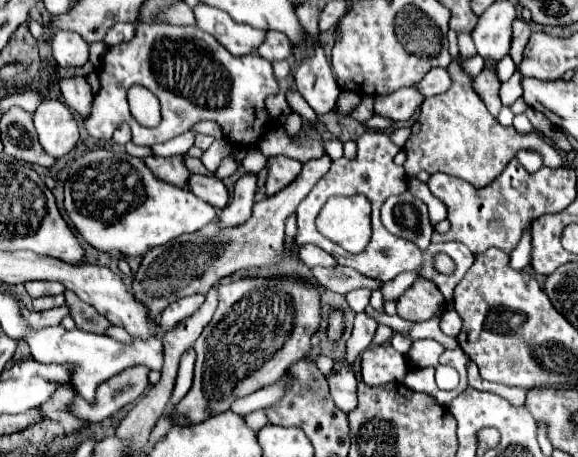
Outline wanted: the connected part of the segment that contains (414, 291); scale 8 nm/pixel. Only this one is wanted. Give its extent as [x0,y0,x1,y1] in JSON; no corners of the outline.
[397,278,443,322]

